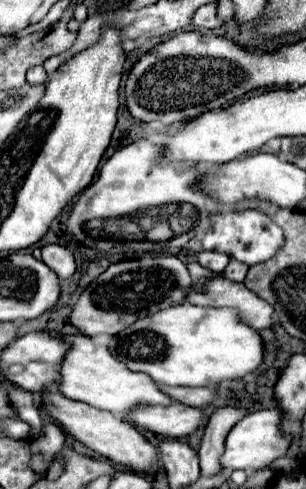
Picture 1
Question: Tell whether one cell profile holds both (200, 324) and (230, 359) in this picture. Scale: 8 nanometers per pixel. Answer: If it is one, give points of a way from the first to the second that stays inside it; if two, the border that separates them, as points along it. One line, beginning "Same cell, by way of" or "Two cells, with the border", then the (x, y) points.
Same cell, by way of (209, 346)

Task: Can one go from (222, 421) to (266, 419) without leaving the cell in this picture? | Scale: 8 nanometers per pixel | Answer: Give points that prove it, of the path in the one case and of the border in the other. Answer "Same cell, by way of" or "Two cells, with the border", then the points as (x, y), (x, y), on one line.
Two cells, with the border (224, 470), (222, 468), (220, 460), (222, 454), (224, 454), (226, 438), (228, 437), (230, 430), (248, 412)

